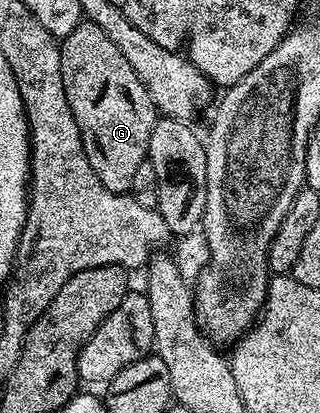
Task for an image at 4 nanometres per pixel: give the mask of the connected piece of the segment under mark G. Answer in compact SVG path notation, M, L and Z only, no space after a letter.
M89 19L80 20L69 35L62 37L59 53L61 82L65 82L65 98L69 98L69 110L73 110L73 118L77 118L81 142L85 146L85 158L89 158L89 166L93 166L93 174L101 178L101 186L105 186L105 190L130 193L133 173L137 166L141 166L141 162L147 159L149 134L157 119L155 104L149 90L145 90L145 82L137 78L137 70L129 66L125 54L117 50L117 46L105 35L105 30L101 30L101 26Z

